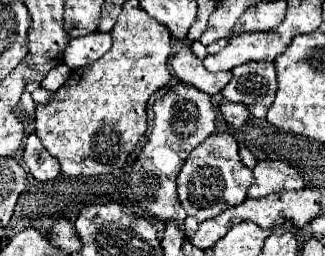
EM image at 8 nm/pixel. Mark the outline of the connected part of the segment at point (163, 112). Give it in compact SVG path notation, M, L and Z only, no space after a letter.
M176 83L170 87L154 105L154 125L148 135L148 141L142 145L142 153L132 169L130 189L140 203L140 207L154 219L168 223L176 221L184 227L186 211L178 201L176 179L184 163L184 155L200 145L208 135L216 131L216 105L212 99L186 83Z

